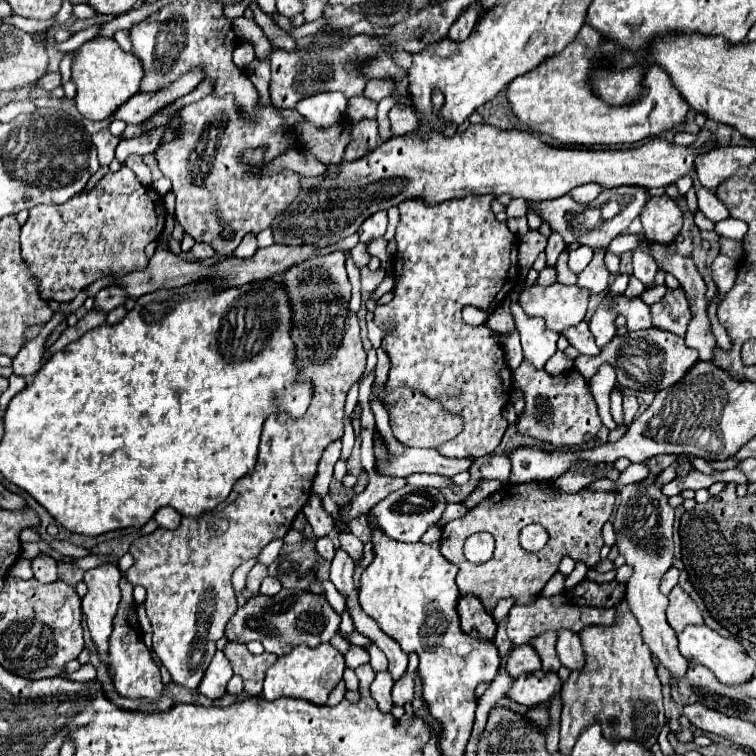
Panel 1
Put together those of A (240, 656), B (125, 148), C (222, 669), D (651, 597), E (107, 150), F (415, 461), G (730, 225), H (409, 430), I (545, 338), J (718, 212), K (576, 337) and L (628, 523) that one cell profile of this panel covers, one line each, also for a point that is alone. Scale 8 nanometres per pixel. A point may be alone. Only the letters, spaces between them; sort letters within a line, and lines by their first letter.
A
B
C
D L
E
F
G
H
I
J
K

